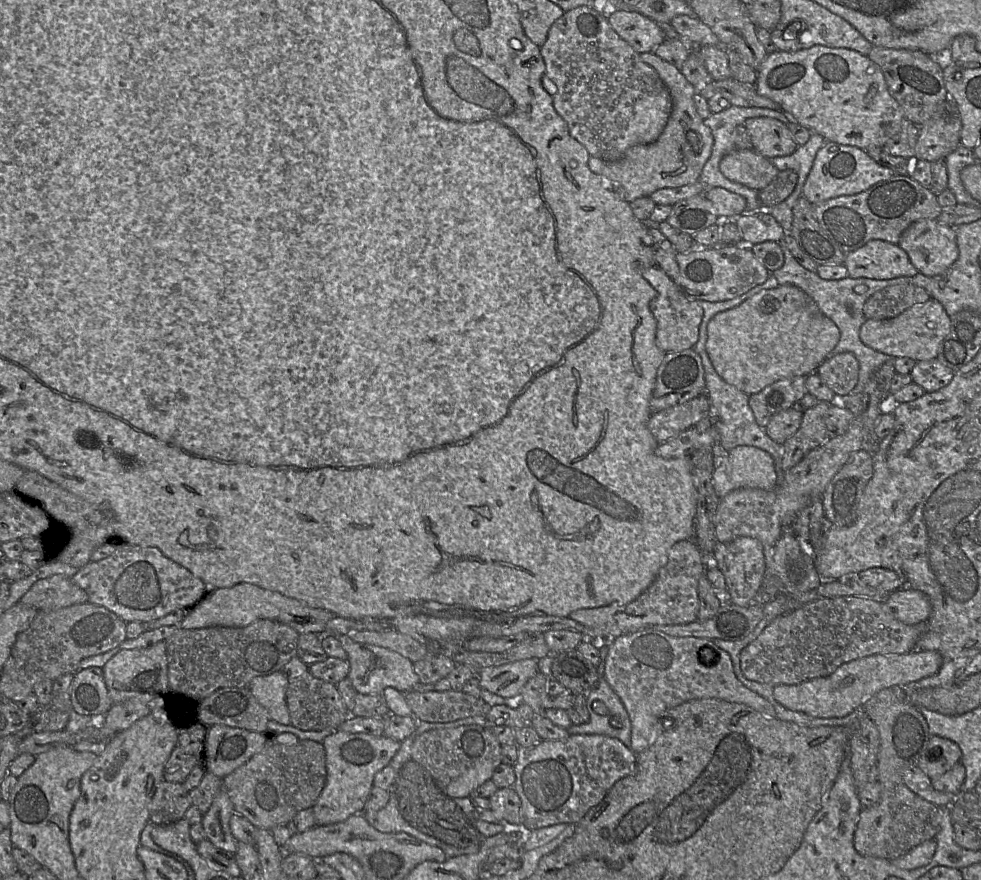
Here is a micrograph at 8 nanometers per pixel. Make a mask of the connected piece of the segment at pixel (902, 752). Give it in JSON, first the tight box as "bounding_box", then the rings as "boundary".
{"bounding_box":[854,686,941,861],"boundary":[[[891,686],[878,691],[864,702],[861,709],[874,722],[880,736],[877,774],[881,784],[881,799],[878,804],[862,809],[854,833],[854,847],[863,856],[892,861],[935,839],[941,830],[938,806],[915,794],[903,780],[904,770],[917,766],[933,735],[925,717],[909,701],[903,687]]]}

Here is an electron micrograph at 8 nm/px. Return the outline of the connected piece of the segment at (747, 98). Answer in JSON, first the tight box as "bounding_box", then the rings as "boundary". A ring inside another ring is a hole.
{"bounding_box":[710,79,782,112],"boundary":[[[734,79],[710,81],[716,90],[732,106],[769,108],[782,112],[781,106],[773,100],[761,96],[756,90],[755,84],[743,83]]]}

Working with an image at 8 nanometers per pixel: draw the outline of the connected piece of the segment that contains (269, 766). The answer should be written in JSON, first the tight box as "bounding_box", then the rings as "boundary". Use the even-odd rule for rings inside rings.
{"bounding_box":[222,739,327,830],"boundary":[[[303,739],[294,745],[269,741],[245,764],[222,779],[235,812],[257,828],[271,830],[284,825],[301,810],[313,808],[327,778],[326,753],[322,743]]]}

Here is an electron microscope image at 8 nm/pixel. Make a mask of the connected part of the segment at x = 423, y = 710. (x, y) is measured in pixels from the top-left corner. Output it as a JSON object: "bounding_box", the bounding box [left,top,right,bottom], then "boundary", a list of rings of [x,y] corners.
{"bounding_box":[405,690,490,723],"boundary":[[[411,690],[405,694],[407,704],[416,720],[447,723],[474,716],[486,716],[490,706],[483,700],[462,691]]]}

